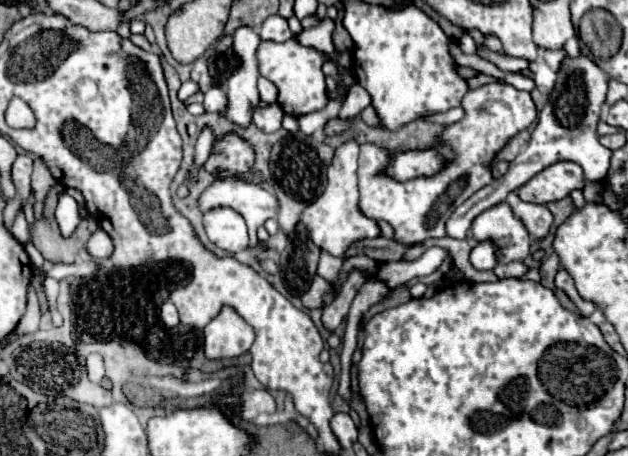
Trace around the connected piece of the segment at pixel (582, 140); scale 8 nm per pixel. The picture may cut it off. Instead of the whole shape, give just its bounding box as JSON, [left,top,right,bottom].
[446,57,612,239]

